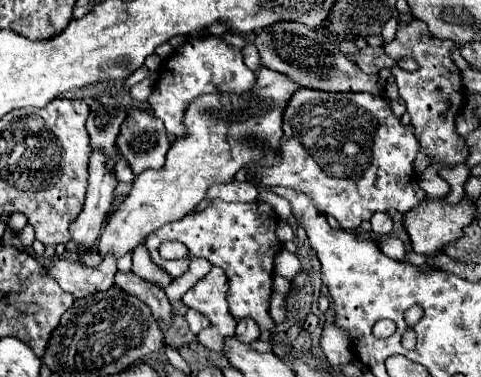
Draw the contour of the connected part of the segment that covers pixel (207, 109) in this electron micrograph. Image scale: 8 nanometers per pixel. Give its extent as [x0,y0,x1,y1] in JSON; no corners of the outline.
[47,67,299,299]

